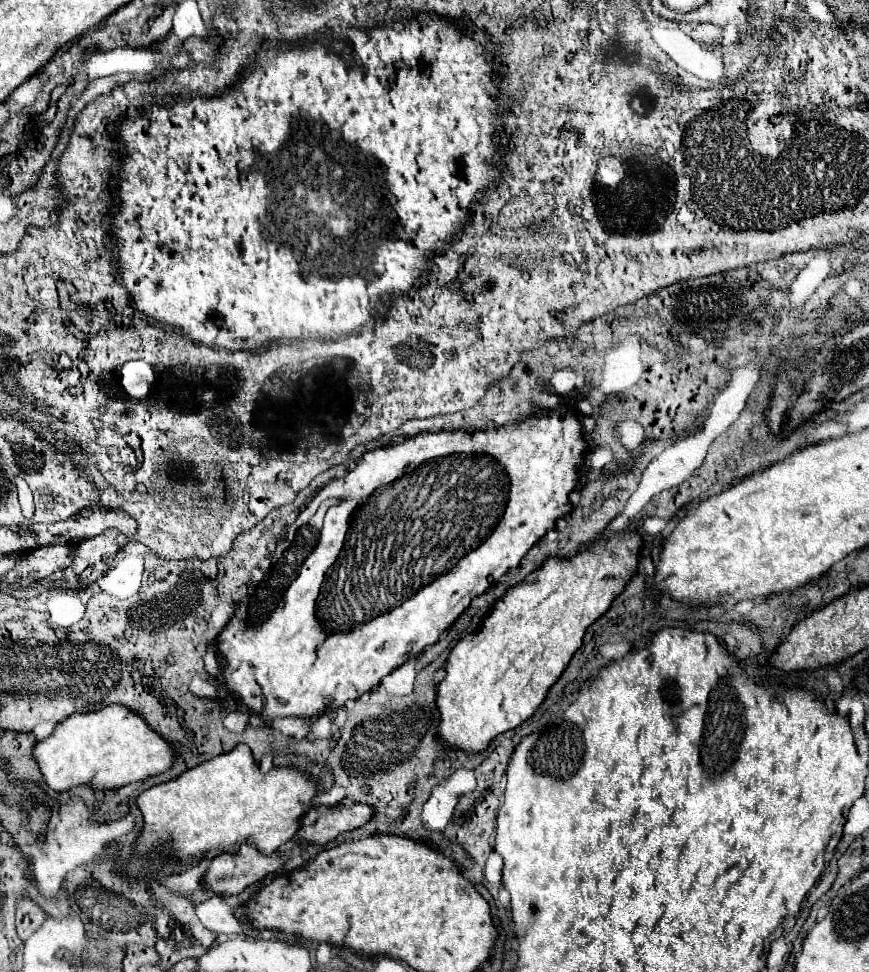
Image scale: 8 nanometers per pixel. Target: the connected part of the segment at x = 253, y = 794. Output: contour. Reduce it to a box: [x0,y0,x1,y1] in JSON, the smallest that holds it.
[131,744,315,866]

